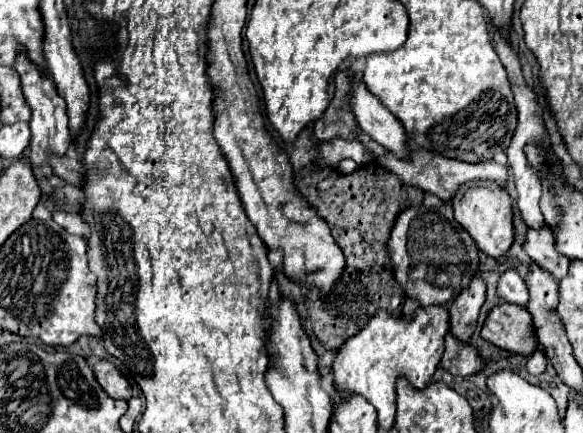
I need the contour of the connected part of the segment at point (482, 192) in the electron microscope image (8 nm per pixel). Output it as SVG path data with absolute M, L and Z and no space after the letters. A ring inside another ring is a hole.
M477 180L465 190L461 186L457 194L451 198L451 206L455 212L455 220L463 226L463 230L475 240L477 248L493 258L503 256L513 244L513 200L505 192L505 188L495 182Z

